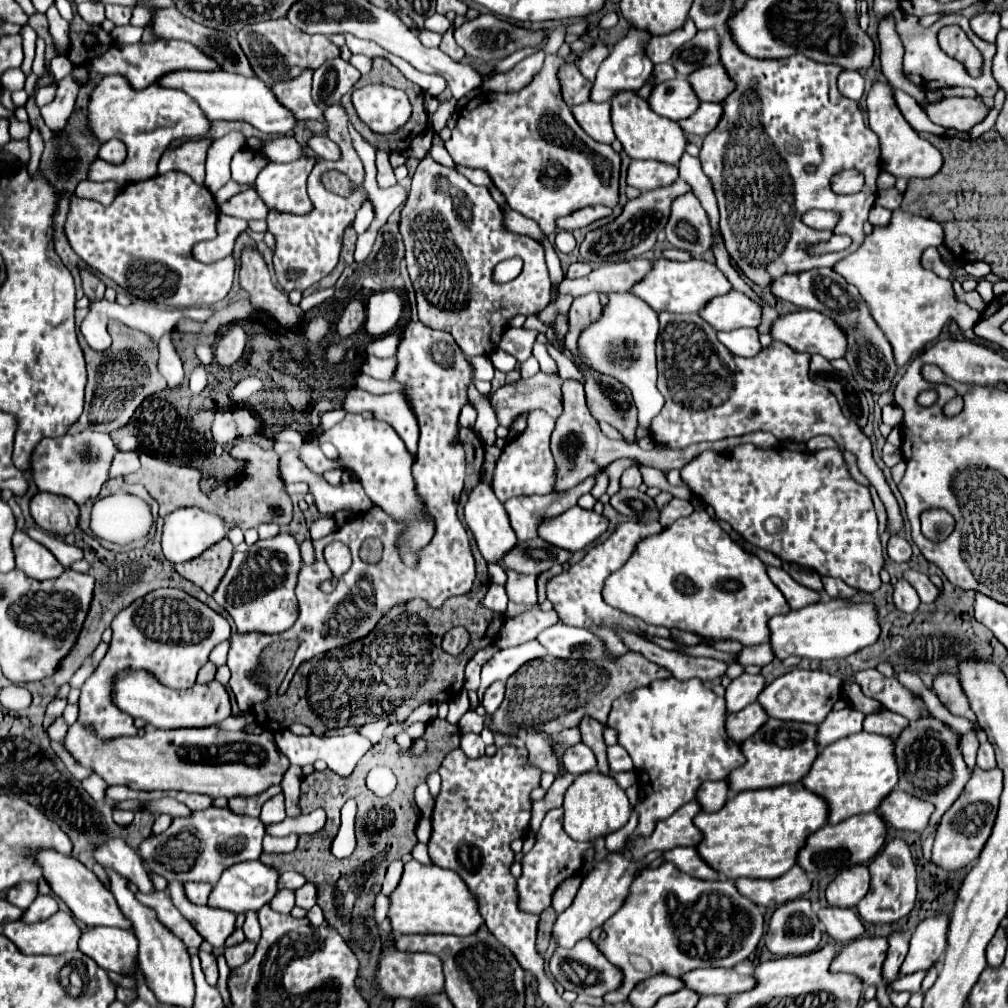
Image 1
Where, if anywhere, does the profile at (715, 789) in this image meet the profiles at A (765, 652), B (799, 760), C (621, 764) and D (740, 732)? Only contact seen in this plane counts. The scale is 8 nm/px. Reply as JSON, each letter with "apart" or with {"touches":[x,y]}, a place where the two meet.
{"A":"apart","B":{"touches":[728,787]},"C":"apart","D":"apart"}

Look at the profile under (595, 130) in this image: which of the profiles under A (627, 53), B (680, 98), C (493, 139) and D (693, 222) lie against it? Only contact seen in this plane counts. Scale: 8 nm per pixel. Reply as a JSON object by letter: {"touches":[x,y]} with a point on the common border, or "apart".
{"A":{"touches":[599,102]},"B":"apart","C":{"touches":[585,131]},"D":"apart"}

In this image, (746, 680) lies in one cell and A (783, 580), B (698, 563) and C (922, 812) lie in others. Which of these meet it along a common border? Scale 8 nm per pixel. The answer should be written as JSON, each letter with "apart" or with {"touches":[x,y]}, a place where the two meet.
{"A":"apart","B":"apart","C":"apart"}

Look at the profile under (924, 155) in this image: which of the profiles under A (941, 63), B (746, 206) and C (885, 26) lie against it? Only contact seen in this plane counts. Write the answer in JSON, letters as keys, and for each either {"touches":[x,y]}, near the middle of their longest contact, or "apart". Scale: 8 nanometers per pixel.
{"A":"apart","B":{"touches":[879,144]},"C":{"touches":[891,85]}}

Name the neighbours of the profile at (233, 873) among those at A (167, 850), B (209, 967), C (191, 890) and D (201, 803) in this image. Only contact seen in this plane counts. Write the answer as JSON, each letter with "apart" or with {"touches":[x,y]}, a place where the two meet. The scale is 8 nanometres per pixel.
{"A":{"touches":[234,864]},"B":"apart","C":{"touches":[209,894]},"D":"apart"}

